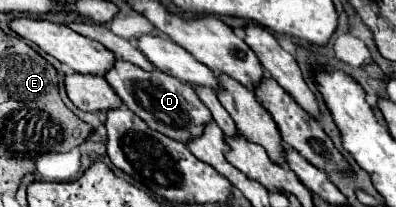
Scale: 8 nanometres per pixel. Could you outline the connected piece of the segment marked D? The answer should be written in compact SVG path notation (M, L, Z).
M118 58L112 70L108 70L106 80L136 116L140 116L152 130L164 132L172 140L188 144L190 140L202 136L206 124L212 122L212 114L206 108L206 104L198 98L196 90L190 84L184 84L160 70L146 72Z

